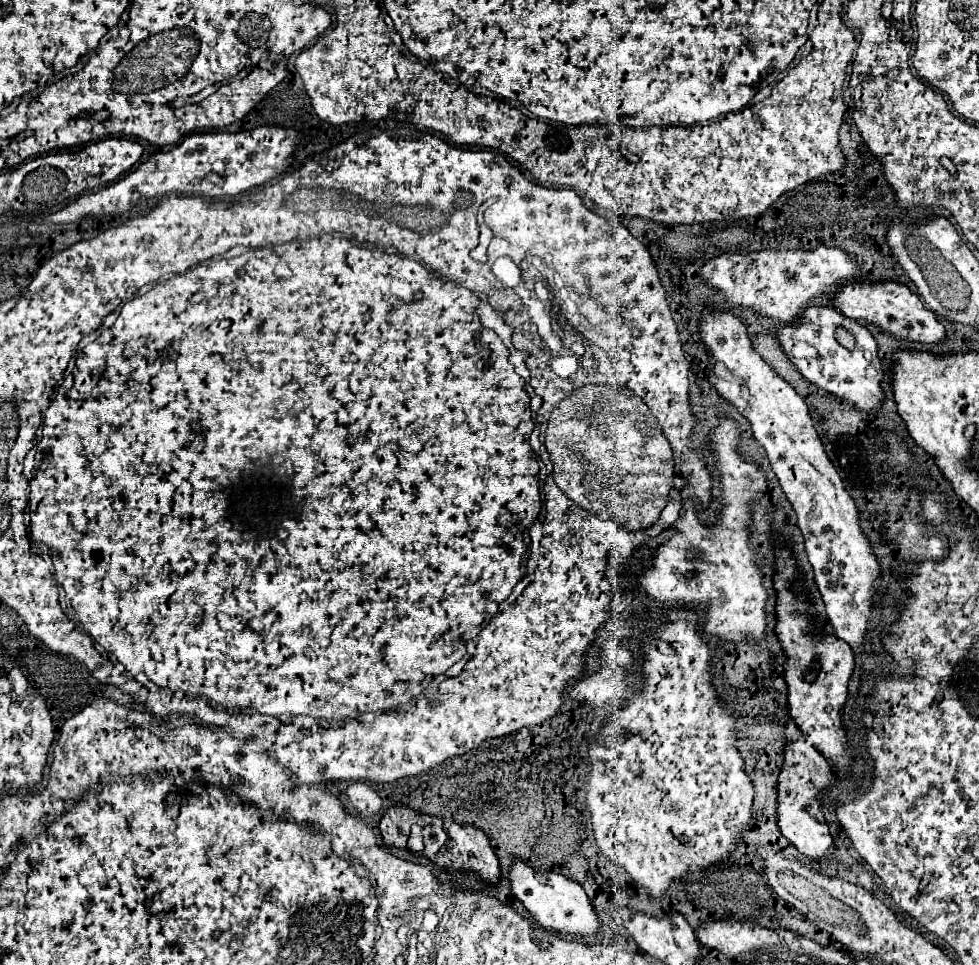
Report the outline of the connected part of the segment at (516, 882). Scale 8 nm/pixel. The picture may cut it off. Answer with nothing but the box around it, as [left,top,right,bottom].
[508,857,600,935]

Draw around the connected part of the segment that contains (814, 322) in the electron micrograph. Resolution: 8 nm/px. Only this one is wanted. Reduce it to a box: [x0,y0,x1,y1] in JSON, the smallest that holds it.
[776,307,884,411]

